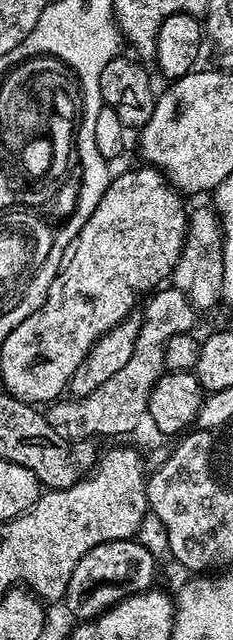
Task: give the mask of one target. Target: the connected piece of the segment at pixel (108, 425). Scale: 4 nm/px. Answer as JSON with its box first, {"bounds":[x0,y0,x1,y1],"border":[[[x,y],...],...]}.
{"bounds":[46,286,197,441],"border":[[[174,286],[160,287],[147,302],[147,309],[142,309],[141,312],[144,321],[135,339],[133,358],[125,362],[125,370],[117,370],[117,374],[113,374],[109,382],[101,382],[101,386],[97,386],[93,394],[60,398],[46,409],[49,426],[53,426],[57,434],[69,441],[95,440],[99,436],[123,436],[145,420],[149,394],[165,371],[165,342],[169,342],[173,334],[191,332],[197,316],[195,307]]]}

